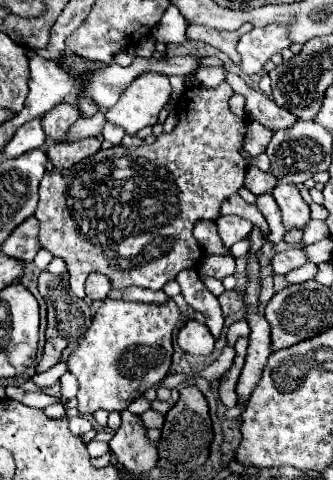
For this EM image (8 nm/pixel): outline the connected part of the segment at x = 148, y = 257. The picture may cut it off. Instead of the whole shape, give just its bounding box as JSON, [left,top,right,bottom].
[34,82,248,298]

